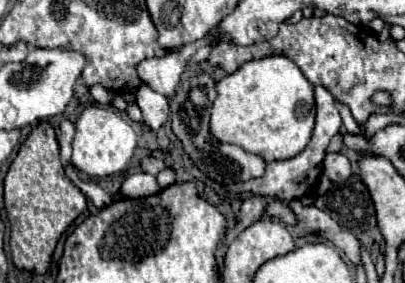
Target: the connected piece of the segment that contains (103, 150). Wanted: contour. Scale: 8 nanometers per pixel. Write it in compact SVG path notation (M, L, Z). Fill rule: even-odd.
M89 106L81 112L79 120L75 122L75 136L71 142L73 148L73 158L71 164L85 172L87 176L103 178L111 176L117 172L123 172L135 152L137 146L137 136L135 130L127 124L127 120L109 106Z

